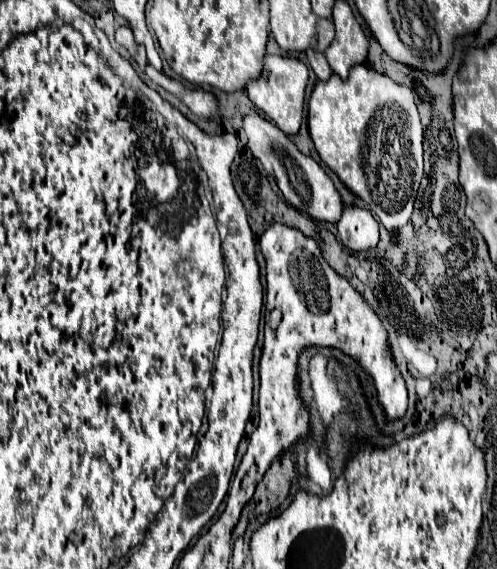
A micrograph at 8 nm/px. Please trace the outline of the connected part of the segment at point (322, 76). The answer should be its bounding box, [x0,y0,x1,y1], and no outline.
[307,50,333,82]

